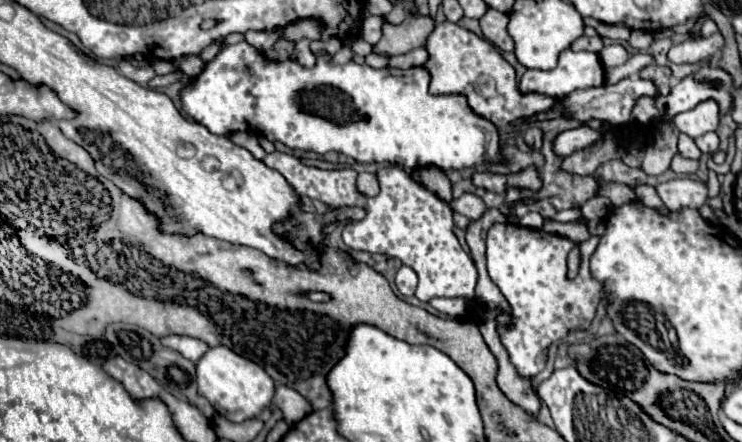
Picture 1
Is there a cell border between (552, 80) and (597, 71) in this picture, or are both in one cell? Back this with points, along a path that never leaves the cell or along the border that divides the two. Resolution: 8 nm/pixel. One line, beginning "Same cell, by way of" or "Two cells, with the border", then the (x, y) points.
Same cell, by way of (576, 80)

